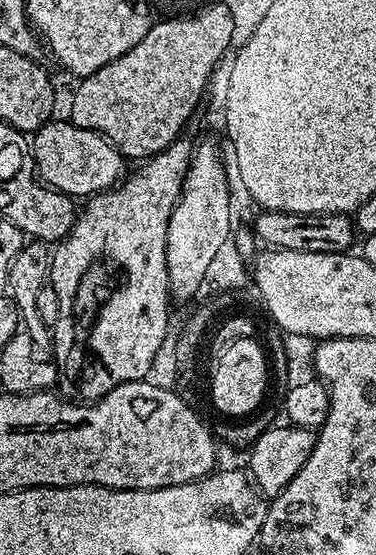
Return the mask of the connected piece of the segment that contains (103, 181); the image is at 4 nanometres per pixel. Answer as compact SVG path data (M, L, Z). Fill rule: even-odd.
M52 118L42 124L31 140L31 153L40 181L72 198L90 198L97 192L116 187L125 176L123 153L118 152L100 132L85 130L67 118L57 120Z

